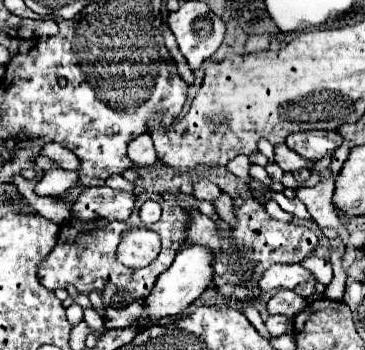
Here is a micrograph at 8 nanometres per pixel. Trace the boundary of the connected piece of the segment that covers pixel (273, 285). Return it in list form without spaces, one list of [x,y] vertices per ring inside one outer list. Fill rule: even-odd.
[[[275,265],[265,271],[259,287],[263,291],[271,289],[295,289],[299,283],[311,281],[313,273],[307,271],[303,265]]]

